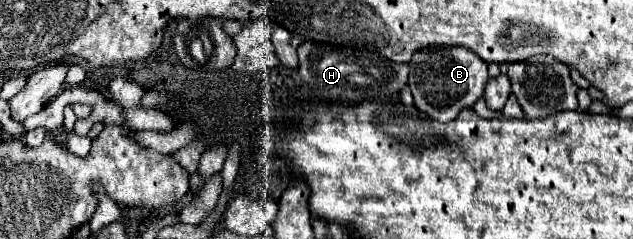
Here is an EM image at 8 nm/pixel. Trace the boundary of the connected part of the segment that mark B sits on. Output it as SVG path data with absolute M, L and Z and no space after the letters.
M436 46L424 50L428 50L428 54L422 56L422 50L418 50L410 60L408 86L414 96L414 106L440 122L450 122L458 116L462 108L474 106L474 102L484 96L484 88L490 78L488 66L480 56L476 56L468 48Z

